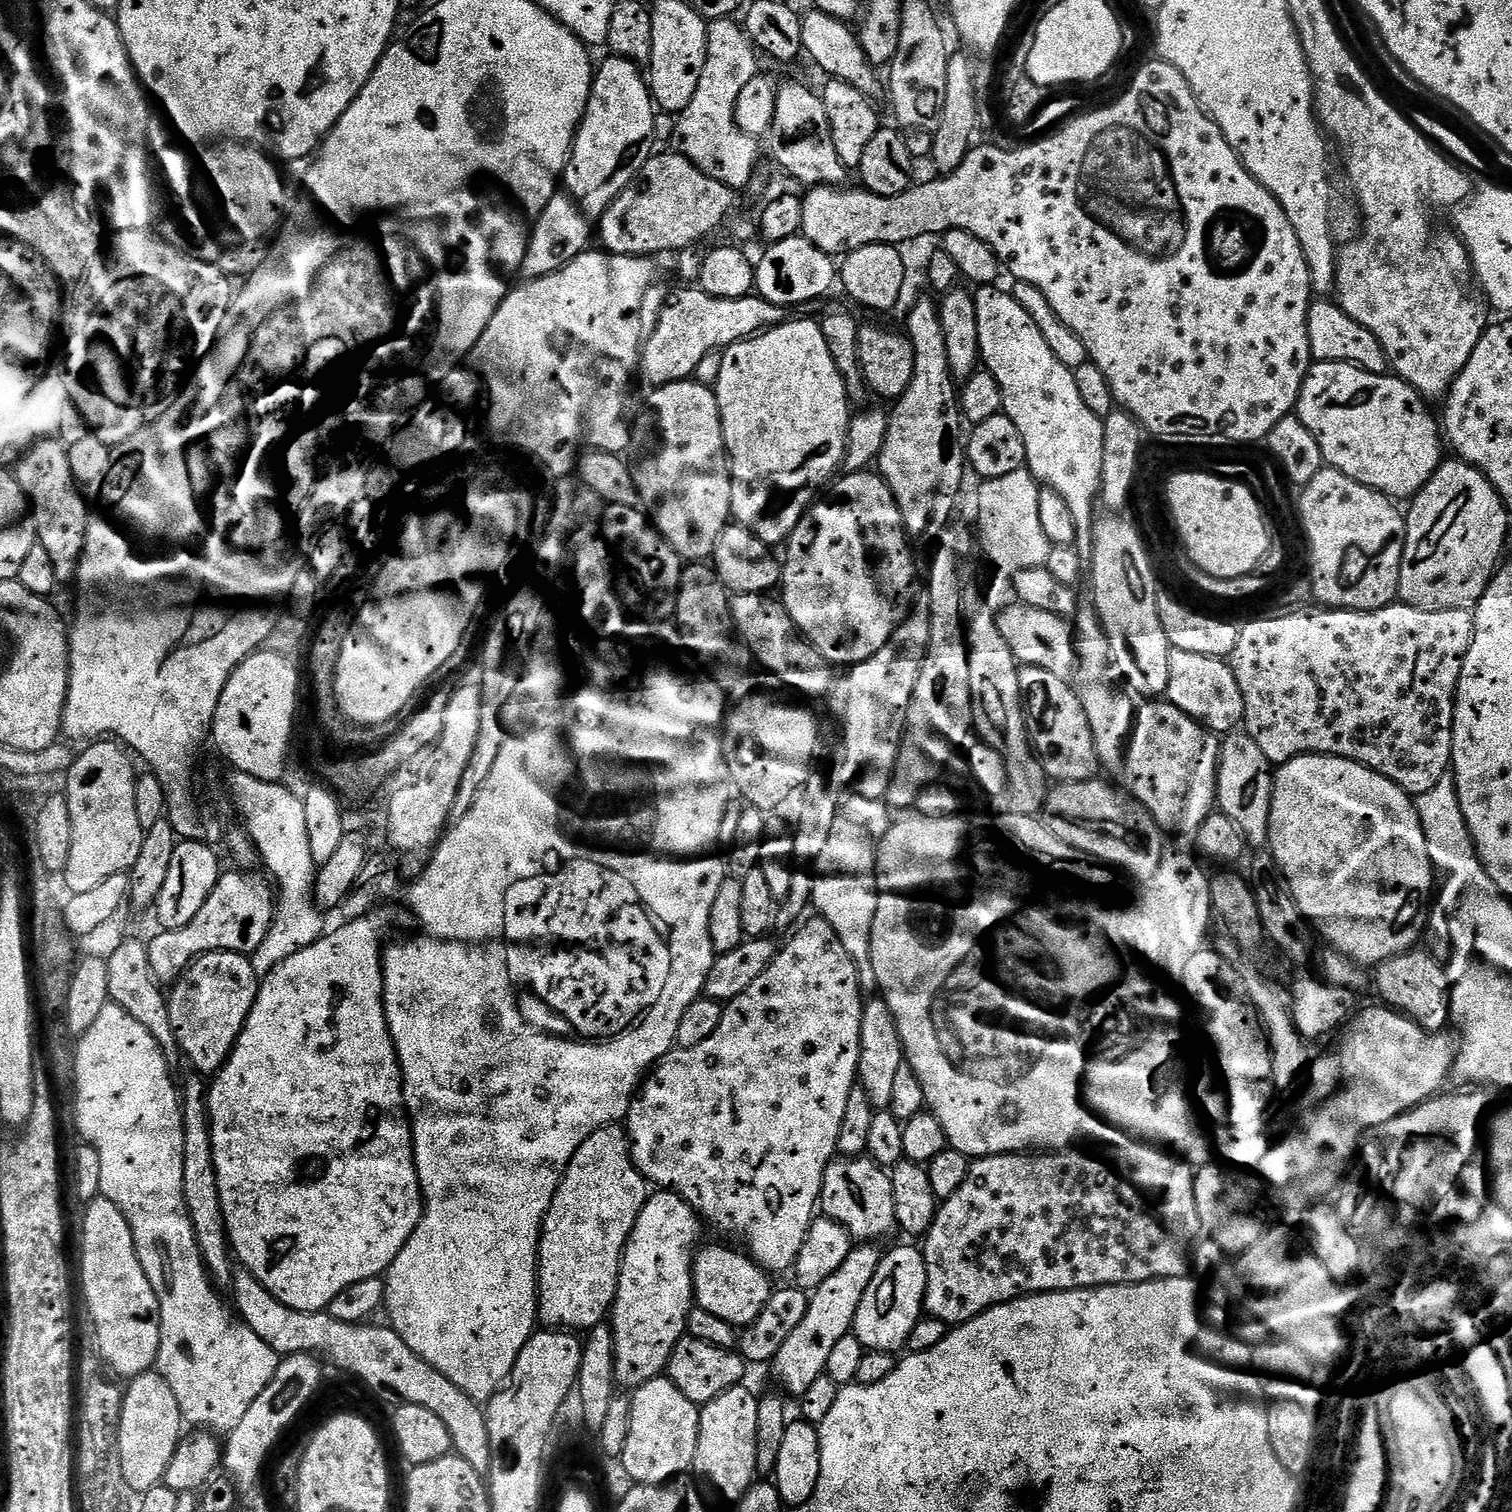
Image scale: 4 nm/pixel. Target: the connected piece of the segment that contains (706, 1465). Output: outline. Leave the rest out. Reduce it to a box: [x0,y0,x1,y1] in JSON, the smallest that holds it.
[694,1386,759,1502]

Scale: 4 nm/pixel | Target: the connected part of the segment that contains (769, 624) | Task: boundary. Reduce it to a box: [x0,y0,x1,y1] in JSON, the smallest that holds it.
[730,594,834,697]

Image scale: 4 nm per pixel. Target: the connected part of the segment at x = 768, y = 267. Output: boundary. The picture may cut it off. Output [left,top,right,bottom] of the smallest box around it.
[756,236,838,308]

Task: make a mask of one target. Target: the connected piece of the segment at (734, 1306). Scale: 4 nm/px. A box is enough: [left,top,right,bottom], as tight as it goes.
[692,1244,774,1330]

